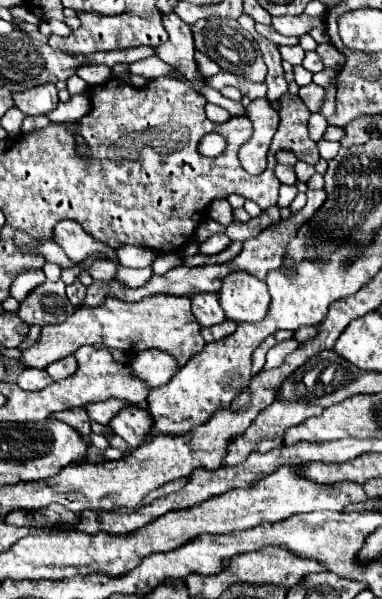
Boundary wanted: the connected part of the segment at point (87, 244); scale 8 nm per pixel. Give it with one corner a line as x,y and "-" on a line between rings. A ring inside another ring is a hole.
59,221
59,223
55,225
55,229
53,229
53,241
55,241
55,243
65,251
65,255
67,255
71,261
75,261
75,263
79,263
81,259
85,259
87,255
97,253
97,251
101,251
101,253
105,253
107,257
115,259
115,253
113,253
111,247
107,247
107,245
103,245
101,241
95,241
93,237
89,237
89,235
83,231
83,227
81,227
79,223
75,223
75,221

